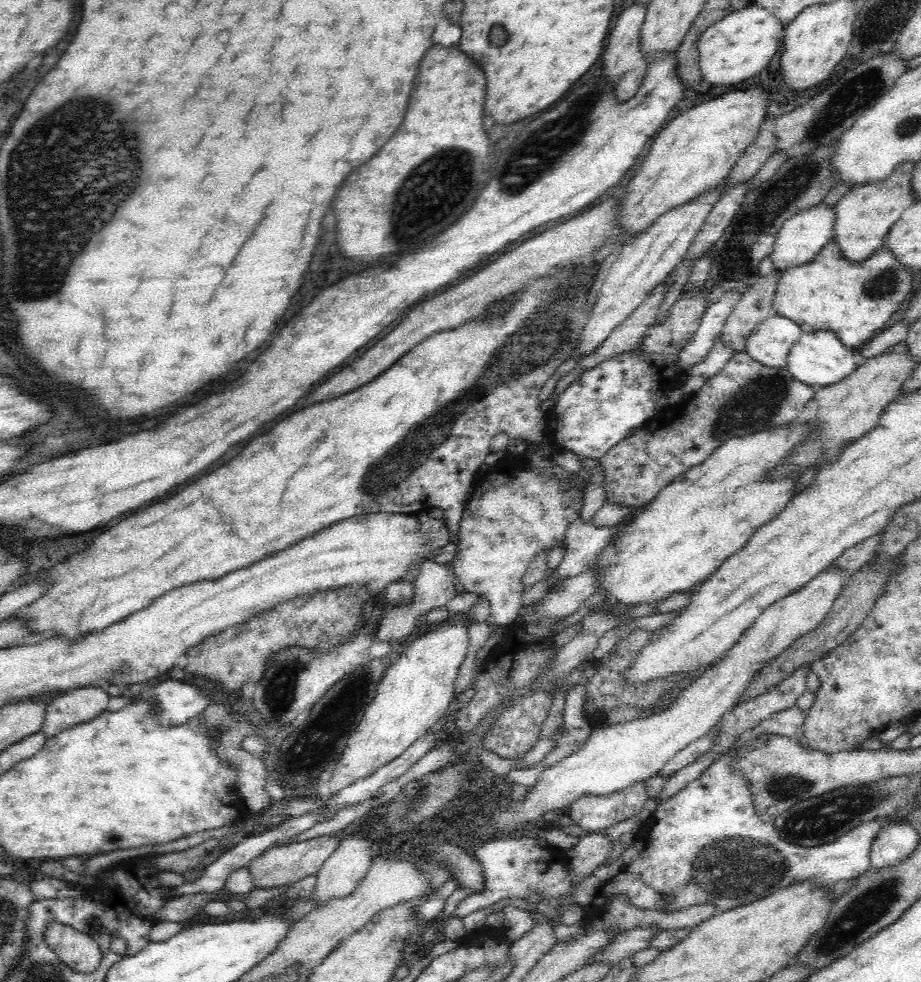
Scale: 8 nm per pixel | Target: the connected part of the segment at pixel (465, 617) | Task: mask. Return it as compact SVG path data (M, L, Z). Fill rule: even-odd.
M449 613L445 621L436 623L437 628L400 649L396 660L380 678L376 697L358 721L357 731L347 739L342 762L329 781L330 793L338 793L398 758L451 706L454 682L468 651L470 619L470 613Z

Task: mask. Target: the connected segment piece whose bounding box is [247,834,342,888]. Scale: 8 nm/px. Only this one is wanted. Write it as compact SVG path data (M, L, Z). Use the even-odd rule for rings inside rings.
M340 834L322 835L264 851L259 857L247 863L253 876L253 884L257 888L272 888L272 886L298 882L306 876L316 876L323 862L339 847L341 840Z

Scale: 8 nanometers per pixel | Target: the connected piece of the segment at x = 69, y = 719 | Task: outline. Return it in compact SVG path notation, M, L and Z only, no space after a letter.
M105 687L77 688L52 697L44 710L40 731L50 738L76 724L88 722L107 710L110 697Z

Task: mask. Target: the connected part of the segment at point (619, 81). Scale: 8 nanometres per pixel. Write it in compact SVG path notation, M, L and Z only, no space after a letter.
M634 3L626 7L618 20L614 22L614 28L610 31L608 46L604 52L604 76L610 78L610 82L615 86L614 96L618 101L627 101L632 94L636 94L638 88L644 80L649 58L641 52L641 26L643 25L645 14L647 13L647 4Z

